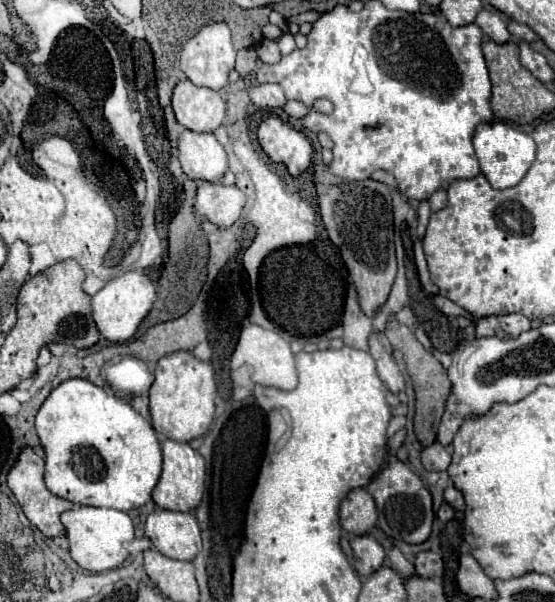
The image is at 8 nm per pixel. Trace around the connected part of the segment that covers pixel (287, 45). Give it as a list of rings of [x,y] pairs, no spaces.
[[[291,32],[283,34],[283,36],[277,40],[277,44],[279,44],[279,50],[281,50],[281,54],[283,54],[283,56],[291,54],[291,52],[297,48],[297,46],[295,46],[295,38],[293,38],[293,34],[291,34]]]

